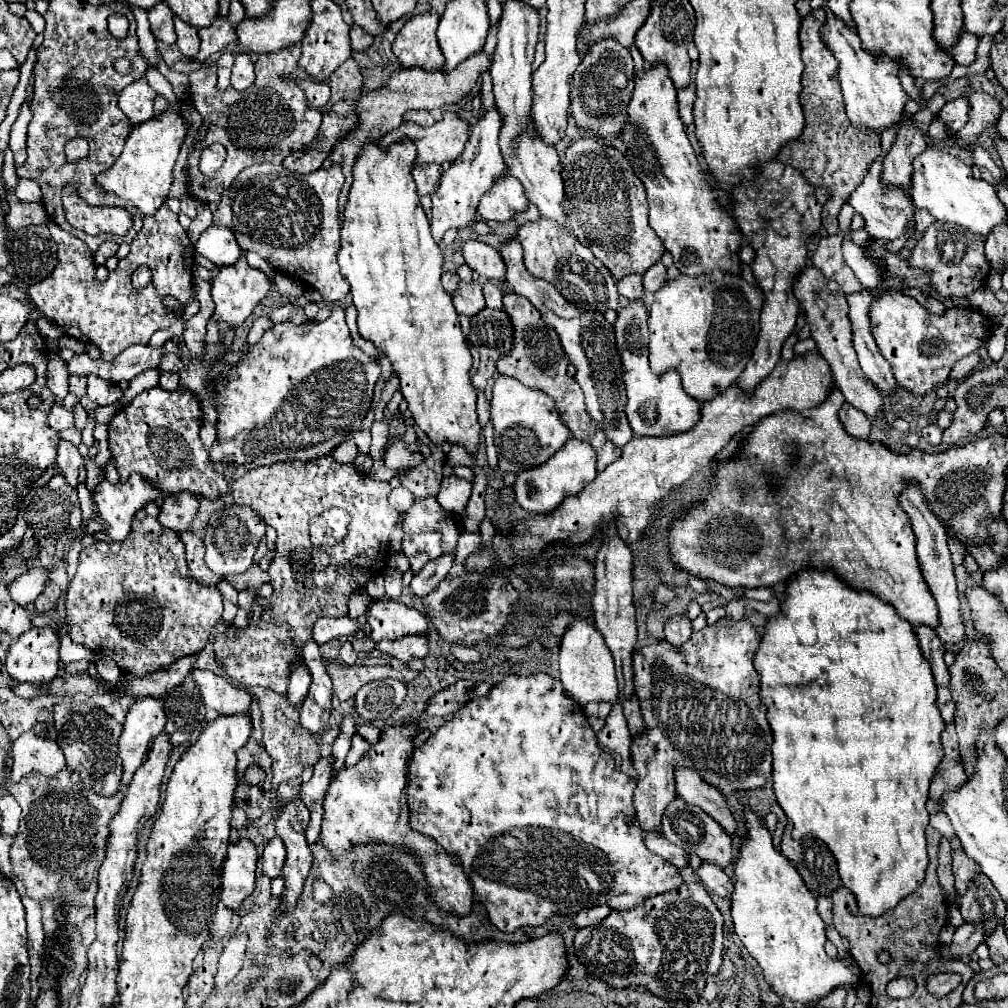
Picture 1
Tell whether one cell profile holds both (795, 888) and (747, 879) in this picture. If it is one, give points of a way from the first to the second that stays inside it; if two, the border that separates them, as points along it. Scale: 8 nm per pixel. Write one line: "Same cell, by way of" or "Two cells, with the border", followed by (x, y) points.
Same cell, by way of (772, 893)

